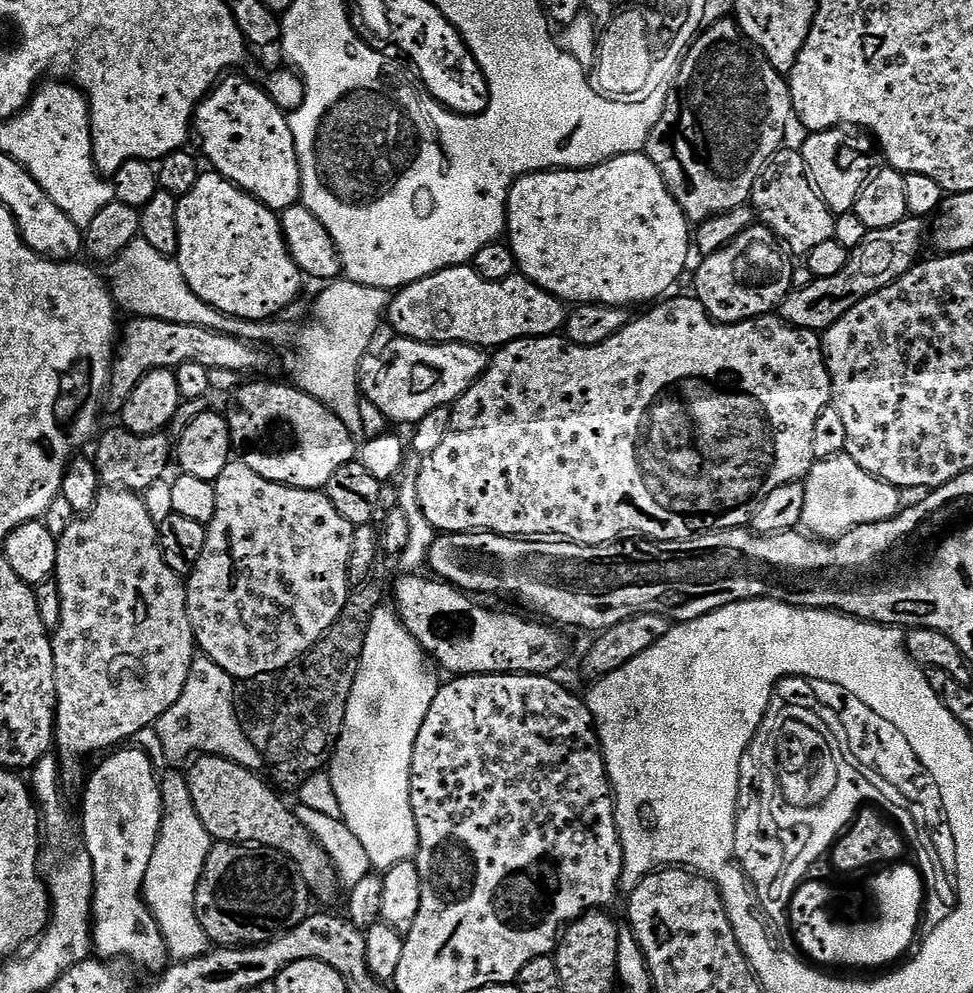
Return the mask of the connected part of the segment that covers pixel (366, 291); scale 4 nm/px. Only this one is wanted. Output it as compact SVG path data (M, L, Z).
M137 237L134 242L130 244L122 252L118 259L111 261L111 264L107 267L108 276L106 275L106 280L109 285L109 291L112 294L113 303L124 313L128 312L127 315L133 317L150 317L158 318L160 321L168 322L178 322L180 325L202 325L204 329L212 329L215 332L220 332L238 338L239 340L251 340L253 344L261 344L263 346L275 346L274 344L285 344L286 347L292 351L292 372L296 375L296 380L294 380L295 387L299 388L300 391L310 394L316 400L321 400L327 408L332 411L332 413L339 418L340 421L346 426L346 430L350 430L350 434L354 437L360 438L365 435L364 432L364 412L360 409L360 404L362 405L362 393L360 391L360 363L364 361L365 356L369 355L373 351L372 348L372 339L376 336L376 331L379 330L380 324L382 328L382 321L385 319L388 303L391 302L393 293L386 288L375 288L374 286L362 286L358 282L349 280L347 278L341 278L339 280L334 280L323 285L324 288L316 296L316 301L312 304L312 317L309 318L305 324L300 324L297 328L292 328L287 332L284 328L279 328L276 325L276 322L261 322L258 320L244 320L238 319L236 316L226 315L224 312L218 311L216 308L212 308L209 304L202 302L200 298L193 291L189 290L189 284L186 282L185 275L182 274L181 266L175 261L173 257L164 256L158 253L158 250L155 250L148 242Z

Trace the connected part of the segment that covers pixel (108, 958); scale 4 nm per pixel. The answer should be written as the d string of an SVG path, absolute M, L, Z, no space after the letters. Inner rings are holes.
M132 746L105 755L92 776L90 772L82 789L82 843L92 859L92 942L99 959L105 962L137 960L156 974L170 959L162 930L142 893L146 866L150 866L150 858L154 858L164 803L160 797L160 780L152 773L151 758L140 748L128 747Z

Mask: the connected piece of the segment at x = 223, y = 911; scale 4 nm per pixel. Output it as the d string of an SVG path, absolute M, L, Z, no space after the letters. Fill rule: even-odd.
M220 842L213 847L211 854L209 854L204 863L204 869L200 875L198 890L196 891L196 913L202 922L205 934L208 935L208 939L213 945L223 946L225 948L254 948L257 944L269 944L272 940L277 940L282 934L294 930L296 926L306 919L310 915L308 896L310 897L310 889L308 884L302 878L302 874L297 870L292 860L283 856L281 852L276 852L272 848Z

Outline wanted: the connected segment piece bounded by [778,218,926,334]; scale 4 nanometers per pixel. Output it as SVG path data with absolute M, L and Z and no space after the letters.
M909 218L898 222L898 226L886 226L886 230L869 231L868 237L851 249L846 270L830 278L816 280L806 290L793 290L780 303L778 315L794 328L805 328L808 332L823 333L838 318L842 318L858 302L870 294L890 286L902 278L921 259L920 247L926 244L926 224L920 218Z

